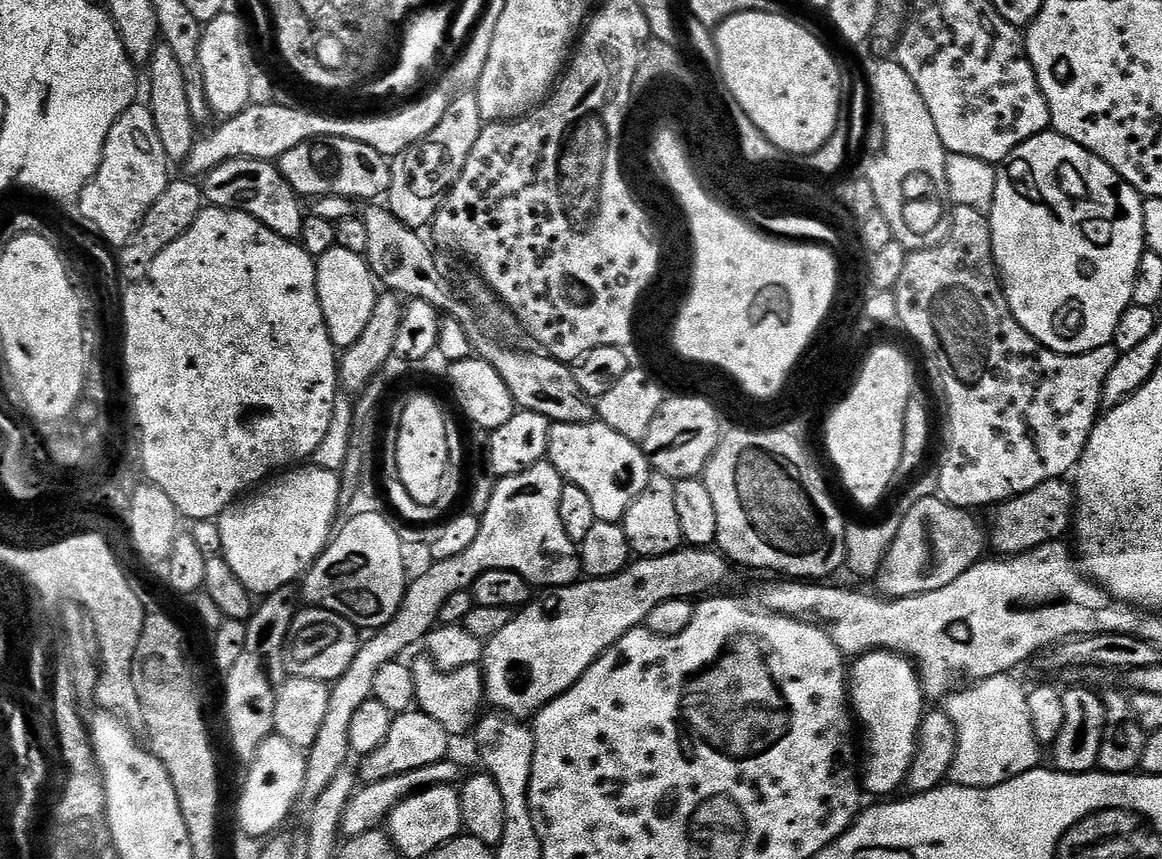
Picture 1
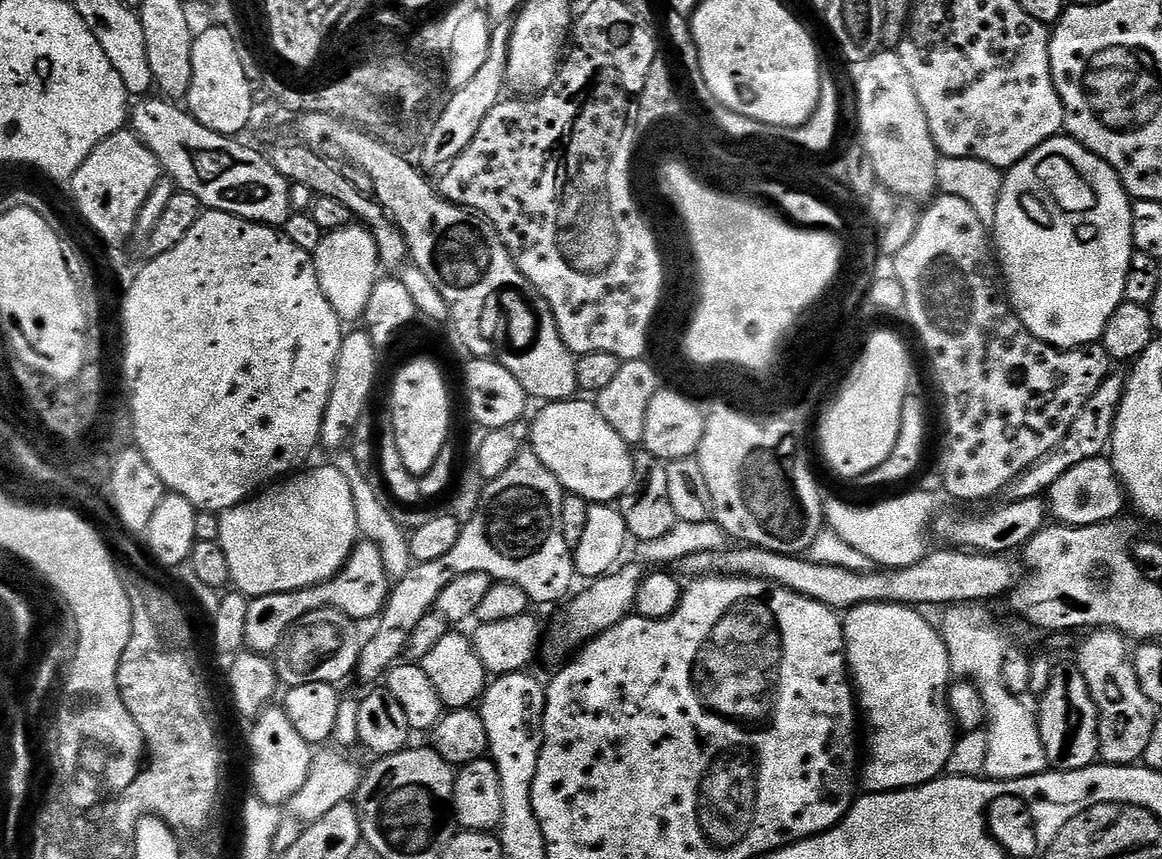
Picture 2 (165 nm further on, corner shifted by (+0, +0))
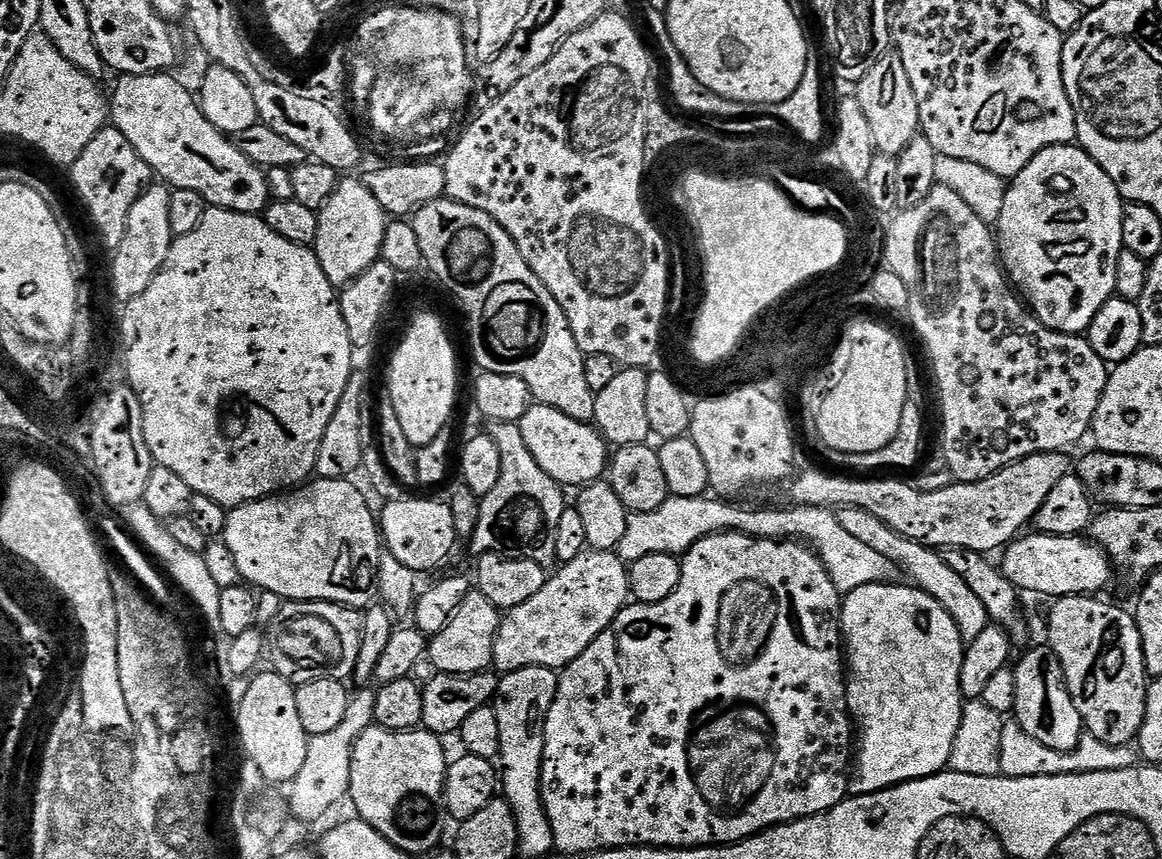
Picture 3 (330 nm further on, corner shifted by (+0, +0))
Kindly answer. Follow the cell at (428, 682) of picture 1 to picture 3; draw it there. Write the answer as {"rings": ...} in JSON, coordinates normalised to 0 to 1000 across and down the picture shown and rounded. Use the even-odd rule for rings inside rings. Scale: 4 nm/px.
{"rings":[[[404,688],[398,705],[391,710],[391,719],[387,719],[382,732],[371,742],[367,754],[367,772],[372,772],[374,781],[383,787],[410,787],[412,782],[421,781],[424,776],[425,743],[430,732],[431,721],[430,709],[418,701],[414,689]]]}

